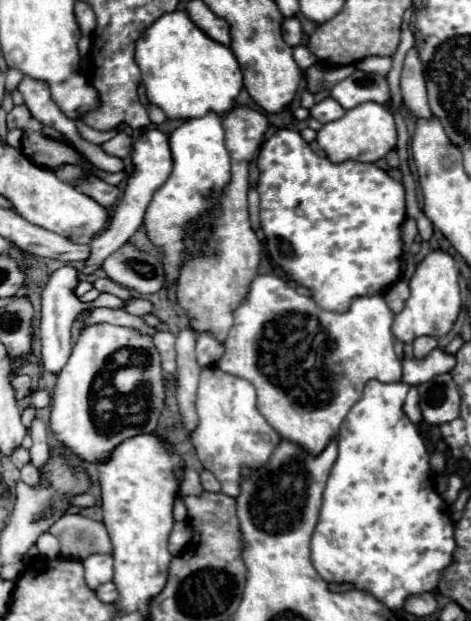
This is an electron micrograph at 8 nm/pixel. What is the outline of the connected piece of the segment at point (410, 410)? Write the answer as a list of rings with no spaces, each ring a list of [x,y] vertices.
[[[410,388],[408,396],[406,396],[404,414],[406,414],[414,424],[418,424],[418,422],[422,420],[422,414],[420,414],[420,408],[418,408],[418,390],[416,390],[416,388]]]

